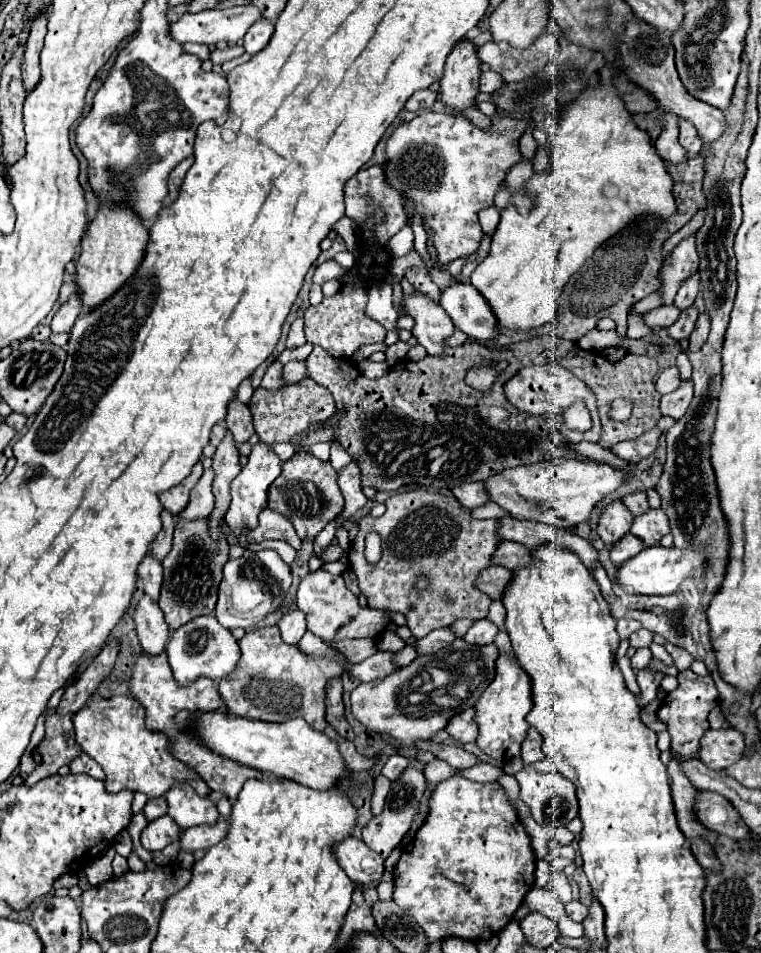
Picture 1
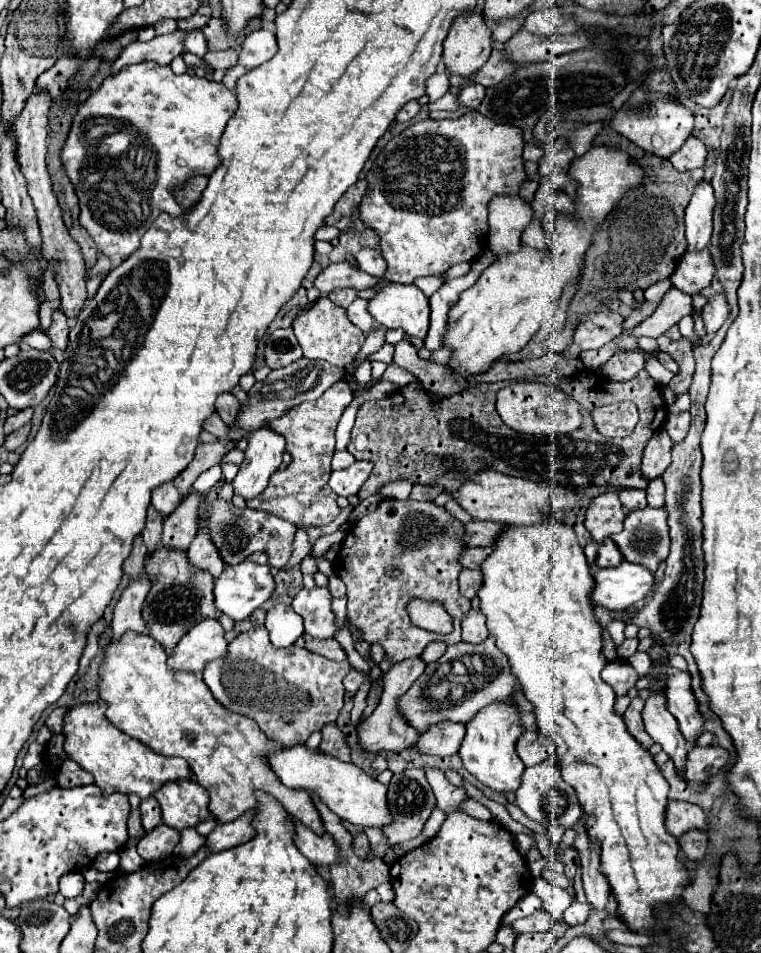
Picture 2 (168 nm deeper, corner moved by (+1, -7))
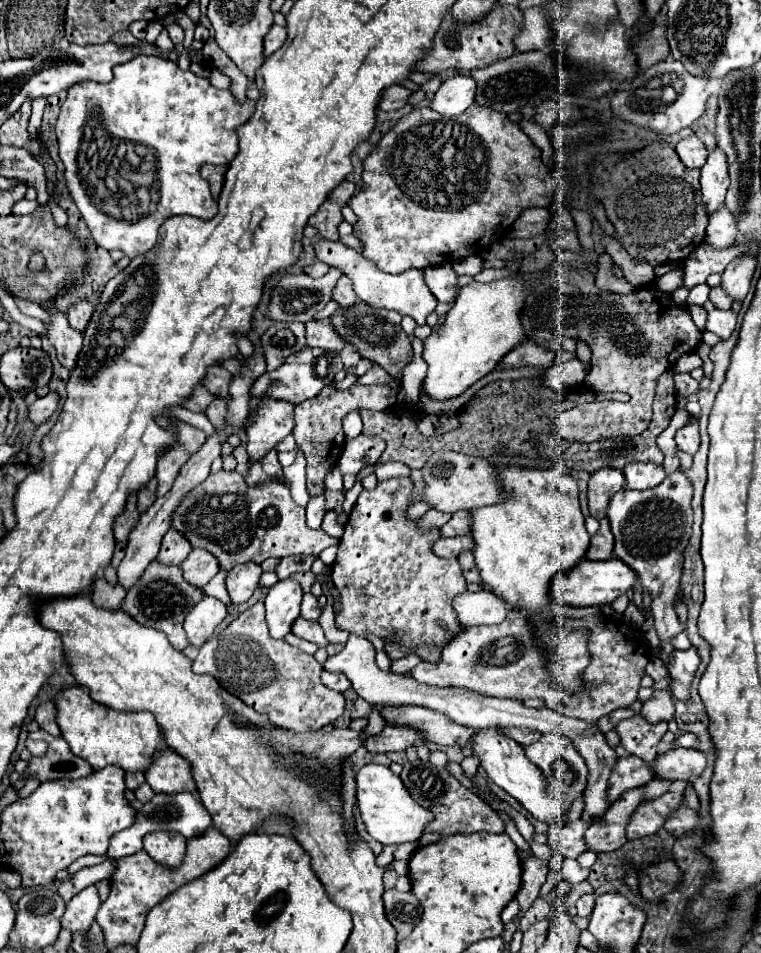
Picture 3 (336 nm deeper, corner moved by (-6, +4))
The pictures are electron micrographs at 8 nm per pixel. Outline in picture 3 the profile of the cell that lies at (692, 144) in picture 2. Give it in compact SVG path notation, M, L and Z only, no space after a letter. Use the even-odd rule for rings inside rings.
M690 136L690 138L684 138L676 144L676 152L680 156L680 160L688 166L688 168L702 168L706 158L708 158L708 150L706 146L702 144L700 138L696 136Z

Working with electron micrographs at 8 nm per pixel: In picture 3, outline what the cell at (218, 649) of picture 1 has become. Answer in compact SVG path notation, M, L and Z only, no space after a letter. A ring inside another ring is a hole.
M204 594L204 598L188 612L184 620L184 630L188 634L190 644L200 648L212 636L216 626L224 620L224 616L226 606L220 600Z

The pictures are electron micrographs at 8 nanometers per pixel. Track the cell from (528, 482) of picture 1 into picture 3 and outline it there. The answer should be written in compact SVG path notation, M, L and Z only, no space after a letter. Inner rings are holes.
M434 452L428 458L428 464L424 464L422 480L422 502L430 504L430 508L436 508L440 512L458 512L458 510L470 510L480 506L498 504L502 500L500 484L496 478L496 468L488 464L484 458L474 458L458 452Z

